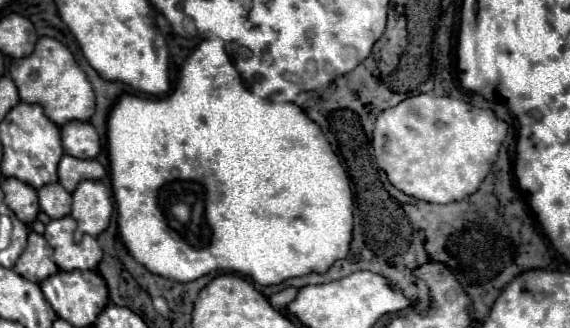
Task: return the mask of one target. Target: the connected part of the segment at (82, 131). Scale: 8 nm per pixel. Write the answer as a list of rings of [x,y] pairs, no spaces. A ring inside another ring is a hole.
[[[72,121],[60,127],[62,133],[62,147],[72,157],[88,159],[96,157],[100,153],[100,137],[96,129],[90,123],[84,121]]]

